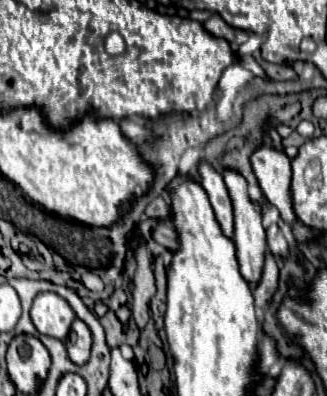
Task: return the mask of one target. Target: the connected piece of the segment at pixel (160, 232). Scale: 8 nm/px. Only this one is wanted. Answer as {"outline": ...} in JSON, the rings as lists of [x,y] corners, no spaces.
{"outline":[[[158,218],[158,224],[152,228],[152,238],[168,250],[176,250],[176,232],[168,218]]]}

